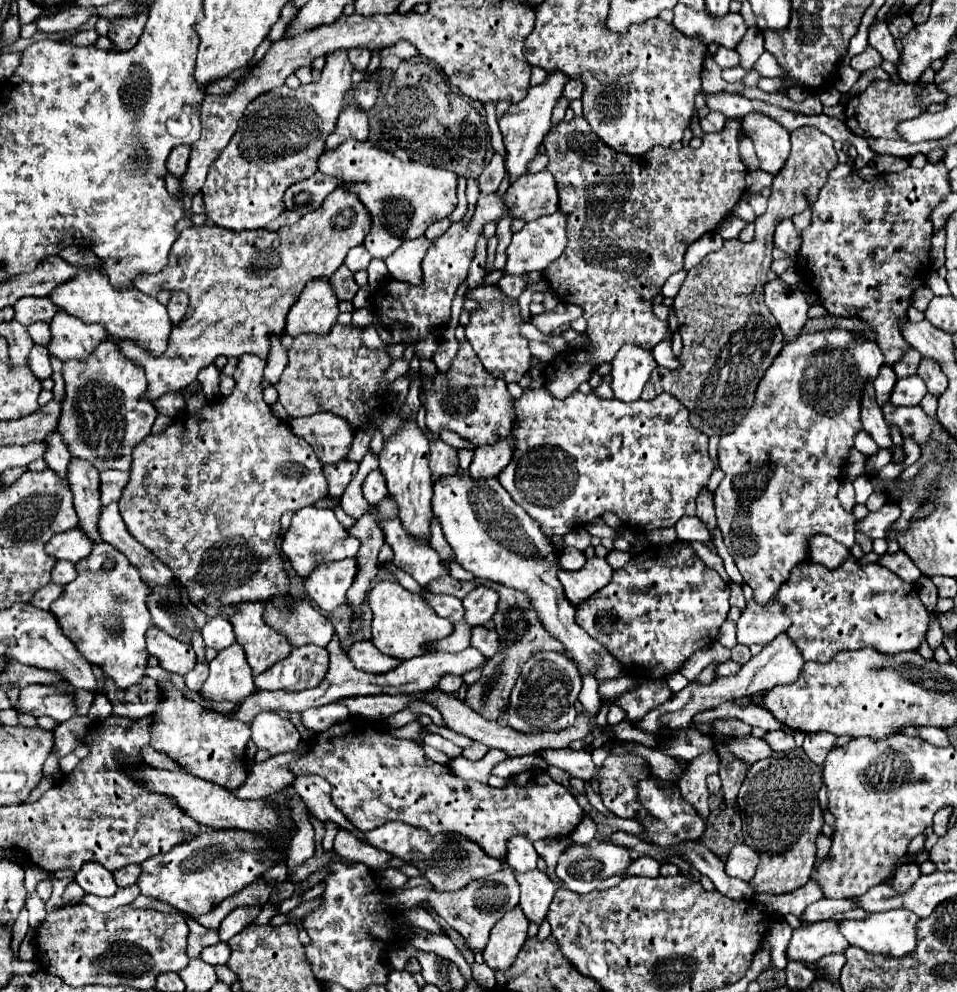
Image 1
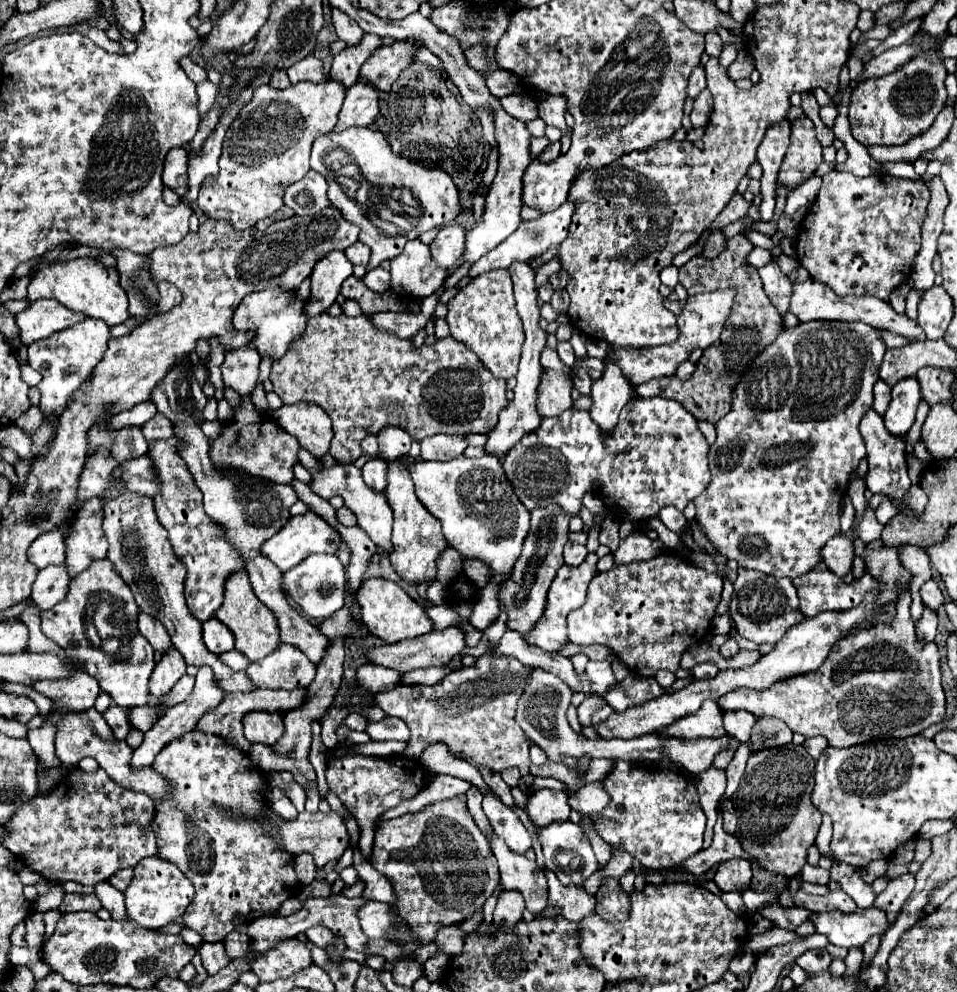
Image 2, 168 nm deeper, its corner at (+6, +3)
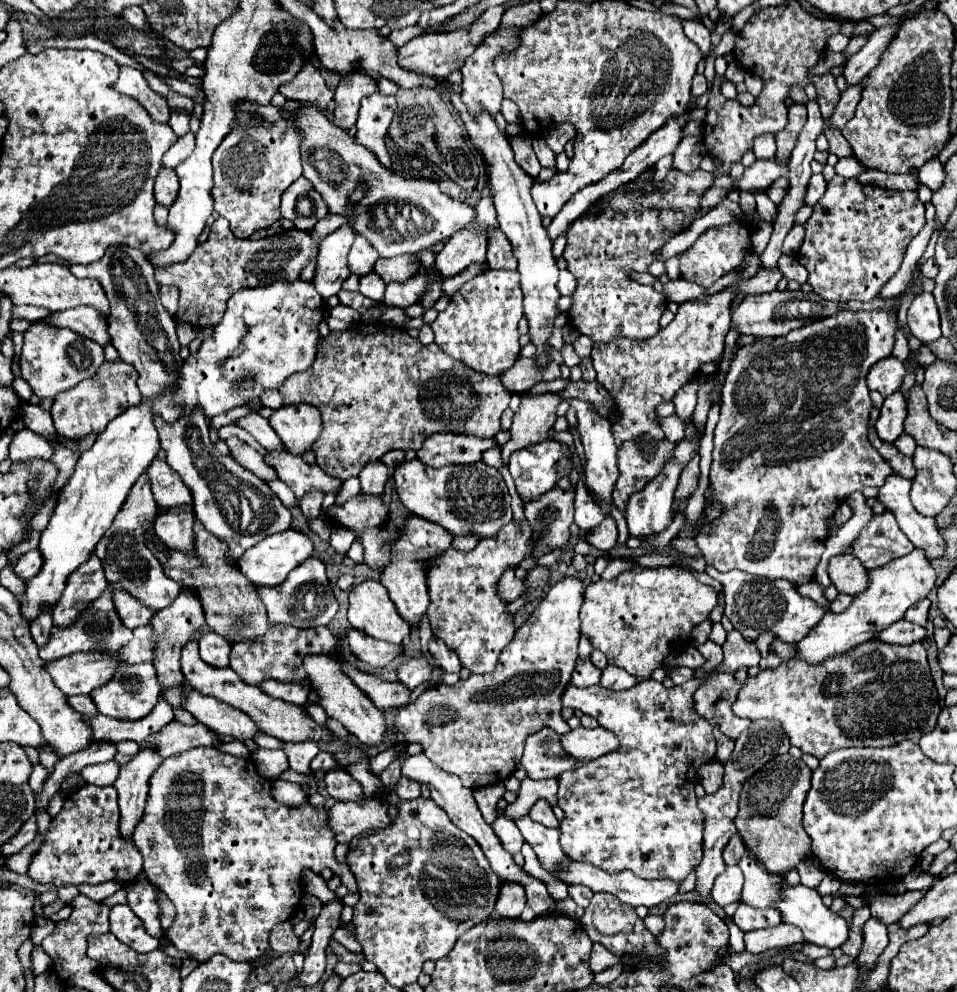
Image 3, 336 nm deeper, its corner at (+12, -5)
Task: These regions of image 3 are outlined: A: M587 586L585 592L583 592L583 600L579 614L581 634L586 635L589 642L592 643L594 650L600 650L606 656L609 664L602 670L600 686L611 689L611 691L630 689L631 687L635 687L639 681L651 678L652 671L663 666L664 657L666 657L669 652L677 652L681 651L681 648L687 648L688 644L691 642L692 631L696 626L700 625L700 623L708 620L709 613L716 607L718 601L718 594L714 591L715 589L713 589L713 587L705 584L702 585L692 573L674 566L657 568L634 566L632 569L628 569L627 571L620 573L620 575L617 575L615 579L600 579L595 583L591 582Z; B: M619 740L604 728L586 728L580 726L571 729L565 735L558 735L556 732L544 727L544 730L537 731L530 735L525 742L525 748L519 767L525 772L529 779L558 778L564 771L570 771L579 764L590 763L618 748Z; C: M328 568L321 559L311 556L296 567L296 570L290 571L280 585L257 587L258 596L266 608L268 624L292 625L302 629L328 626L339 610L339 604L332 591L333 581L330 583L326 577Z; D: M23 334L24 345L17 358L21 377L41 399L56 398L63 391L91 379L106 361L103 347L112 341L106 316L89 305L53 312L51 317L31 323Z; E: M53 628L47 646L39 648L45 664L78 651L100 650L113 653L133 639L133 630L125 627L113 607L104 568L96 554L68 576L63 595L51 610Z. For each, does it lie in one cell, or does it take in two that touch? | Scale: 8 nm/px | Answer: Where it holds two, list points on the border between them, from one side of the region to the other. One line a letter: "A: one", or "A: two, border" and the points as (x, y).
A: two, border (609, 664), (627, 670), (639, 680)
B: two, border (559, 735), (557, 741), (560, 744), (560, 749), (567, 757), (578, 764)
C: one
D: two, border (42, 321), (53, 323), (56, 326), (71, 328), (77, 333), (97, 342), (102, 347)
E: two, border (108, 588), (92, 601), (70, 625), (63, 627), (53, 626)

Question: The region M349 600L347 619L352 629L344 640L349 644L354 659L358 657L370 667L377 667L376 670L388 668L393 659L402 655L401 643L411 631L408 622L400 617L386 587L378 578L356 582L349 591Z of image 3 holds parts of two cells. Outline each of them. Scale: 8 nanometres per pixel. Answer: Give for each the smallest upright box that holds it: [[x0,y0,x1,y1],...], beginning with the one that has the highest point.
[[347,578,411,645],[344,628,403,670]]

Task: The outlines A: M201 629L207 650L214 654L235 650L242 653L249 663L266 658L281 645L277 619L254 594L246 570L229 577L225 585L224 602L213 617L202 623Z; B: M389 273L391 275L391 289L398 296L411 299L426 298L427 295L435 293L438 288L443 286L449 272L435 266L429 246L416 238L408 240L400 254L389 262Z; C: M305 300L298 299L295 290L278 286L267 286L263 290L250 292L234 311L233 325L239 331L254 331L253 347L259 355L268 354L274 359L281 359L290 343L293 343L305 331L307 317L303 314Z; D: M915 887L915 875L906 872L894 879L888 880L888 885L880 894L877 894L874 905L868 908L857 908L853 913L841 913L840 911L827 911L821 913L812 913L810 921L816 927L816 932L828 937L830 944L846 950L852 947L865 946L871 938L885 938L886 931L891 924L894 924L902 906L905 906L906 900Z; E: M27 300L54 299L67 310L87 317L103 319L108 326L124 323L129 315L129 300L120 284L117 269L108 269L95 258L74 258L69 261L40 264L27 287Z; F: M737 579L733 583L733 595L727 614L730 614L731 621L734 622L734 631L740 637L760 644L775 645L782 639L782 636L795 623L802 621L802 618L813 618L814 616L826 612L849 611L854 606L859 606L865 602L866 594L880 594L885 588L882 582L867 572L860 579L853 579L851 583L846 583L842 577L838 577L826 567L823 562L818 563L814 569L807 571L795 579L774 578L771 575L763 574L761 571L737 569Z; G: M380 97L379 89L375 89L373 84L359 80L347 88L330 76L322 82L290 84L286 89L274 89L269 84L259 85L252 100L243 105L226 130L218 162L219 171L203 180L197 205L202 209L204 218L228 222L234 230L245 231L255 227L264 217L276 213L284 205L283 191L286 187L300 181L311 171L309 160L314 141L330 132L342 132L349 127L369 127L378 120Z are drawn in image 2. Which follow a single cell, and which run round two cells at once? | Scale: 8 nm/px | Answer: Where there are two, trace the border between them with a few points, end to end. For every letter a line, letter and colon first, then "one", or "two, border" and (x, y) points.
A: two, border (213, 617), (215, 616), (232, 633), (234, 639), (233, 649)
B: one
C: one
D: two, border (872, 906), (880, 907), (891, 923)
E: one
F: two, border (793, 579), (791, 583), (798, 599), (798, 610), (803, 617)
G: two, border (347, 88), (332, 129), (333, 131)

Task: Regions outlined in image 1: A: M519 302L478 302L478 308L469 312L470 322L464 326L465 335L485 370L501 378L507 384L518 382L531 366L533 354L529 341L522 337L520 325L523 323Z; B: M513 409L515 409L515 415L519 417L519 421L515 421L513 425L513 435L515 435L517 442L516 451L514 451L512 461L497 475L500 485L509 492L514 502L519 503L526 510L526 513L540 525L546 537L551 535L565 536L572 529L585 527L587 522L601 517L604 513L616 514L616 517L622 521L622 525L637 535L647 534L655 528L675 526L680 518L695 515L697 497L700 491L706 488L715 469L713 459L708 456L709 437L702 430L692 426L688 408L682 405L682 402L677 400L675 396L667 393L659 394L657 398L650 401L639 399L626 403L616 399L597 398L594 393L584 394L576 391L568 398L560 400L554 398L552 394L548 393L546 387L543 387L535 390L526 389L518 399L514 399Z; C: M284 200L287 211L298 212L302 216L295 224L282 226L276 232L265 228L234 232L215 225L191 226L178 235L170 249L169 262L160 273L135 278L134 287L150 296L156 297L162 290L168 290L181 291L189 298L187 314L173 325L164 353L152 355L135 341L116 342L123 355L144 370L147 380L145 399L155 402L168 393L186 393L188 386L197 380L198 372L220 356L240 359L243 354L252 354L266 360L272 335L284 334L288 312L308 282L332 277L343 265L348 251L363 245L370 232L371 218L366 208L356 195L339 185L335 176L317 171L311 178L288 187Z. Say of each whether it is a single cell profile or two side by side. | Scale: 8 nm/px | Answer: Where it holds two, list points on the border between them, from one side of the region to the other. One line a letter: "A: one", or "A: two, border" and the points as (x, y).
A: one
B: one
C: two, border (339, 185), (314, 211), (309, 211), (302, 216)

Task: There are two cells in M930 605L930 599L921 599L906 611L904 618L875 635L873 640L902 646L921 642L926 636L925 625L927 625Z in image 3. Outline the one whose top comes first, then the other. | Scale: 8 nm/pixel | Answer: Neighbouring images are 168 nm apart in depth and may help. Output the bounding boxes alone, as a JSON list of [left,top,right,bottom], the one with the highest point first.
[[903,599,931,628],[873,619,926,646]]

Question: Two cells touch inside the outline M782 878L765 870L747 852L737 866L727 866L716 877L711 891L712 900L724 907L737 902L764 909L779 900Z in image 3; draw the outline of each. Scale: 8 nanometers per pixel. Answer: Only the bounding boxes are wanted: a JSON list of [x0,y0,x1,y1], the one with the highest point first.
[[737,852,782,909],[711,866,744,906]]

